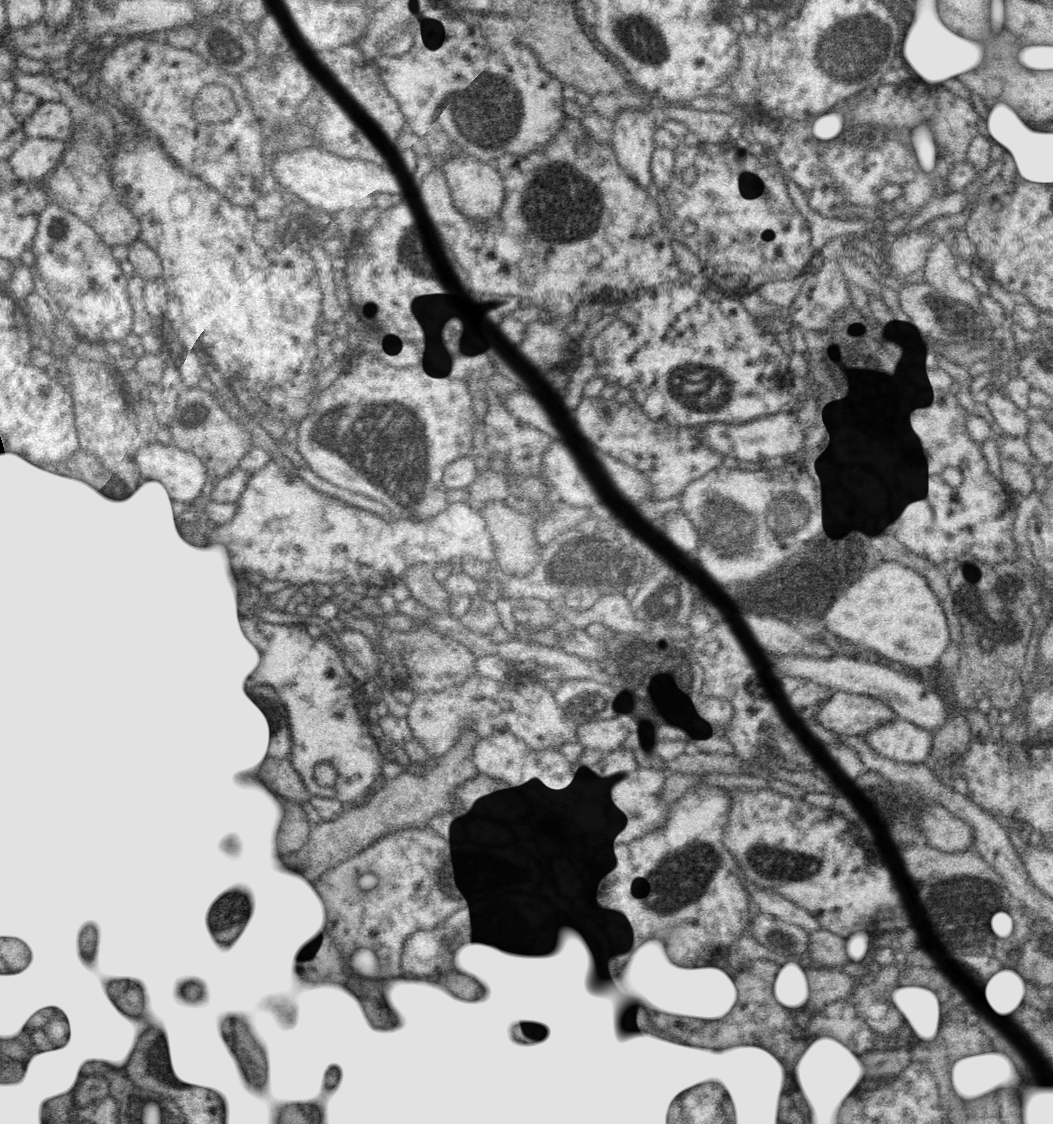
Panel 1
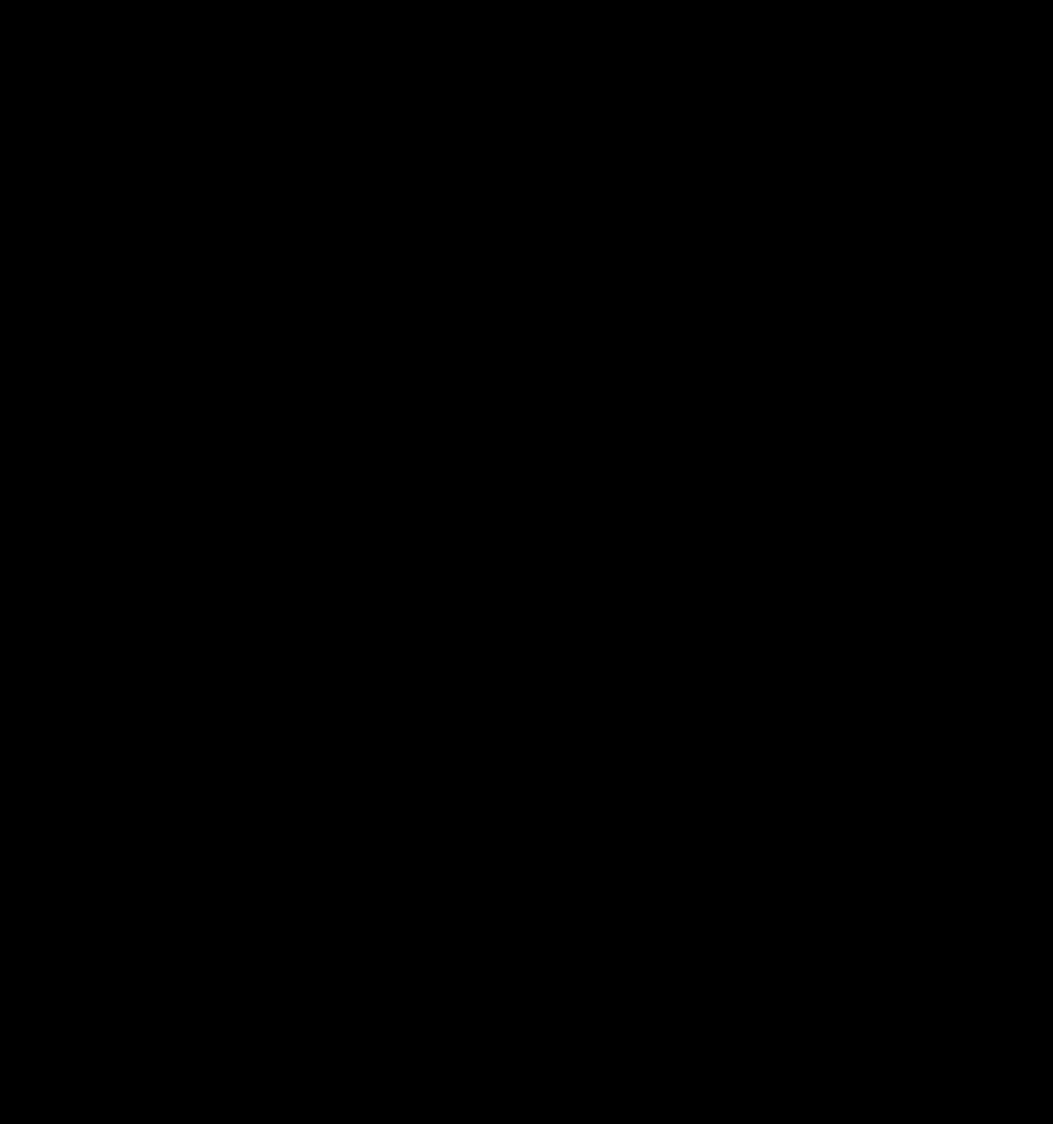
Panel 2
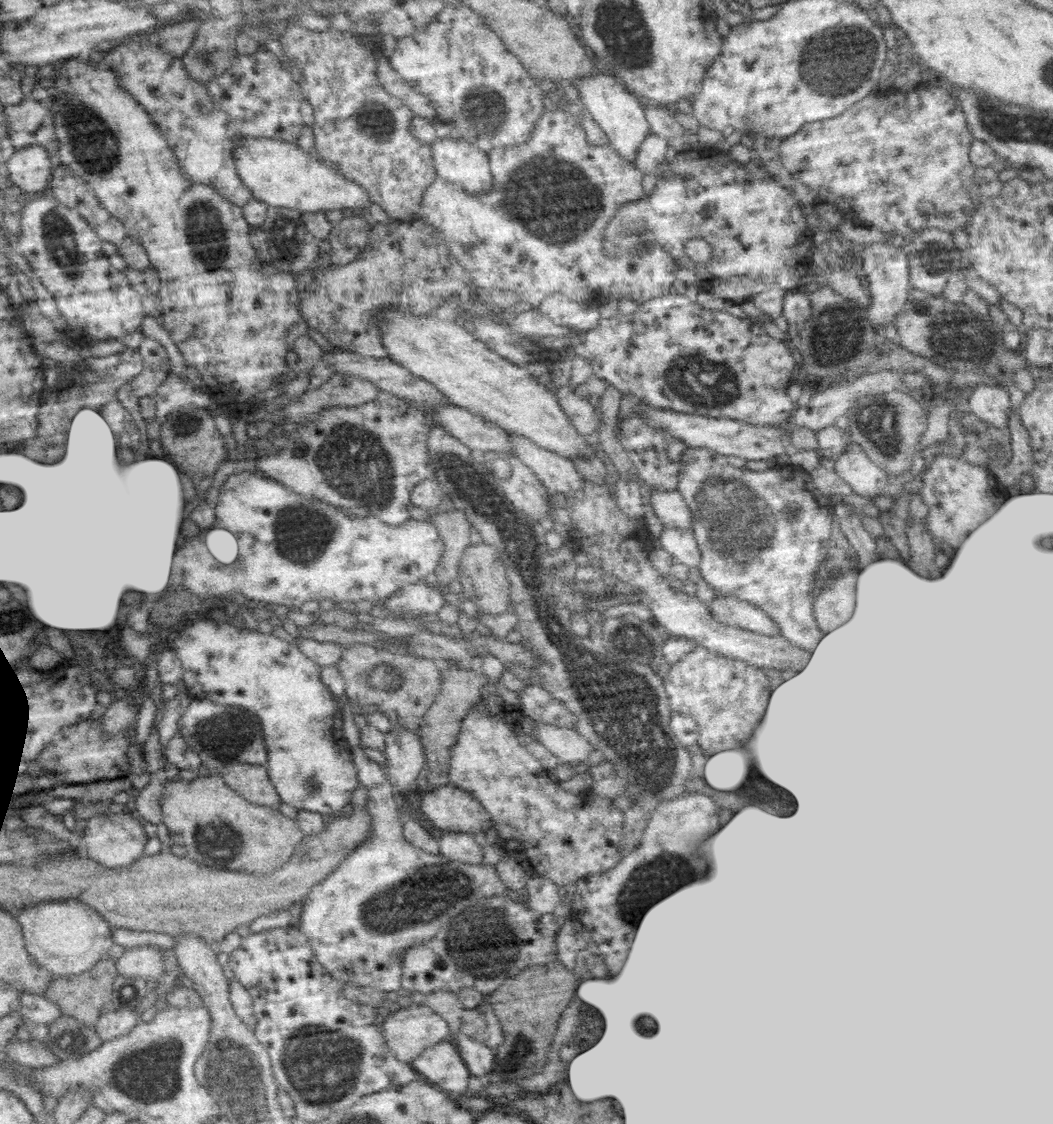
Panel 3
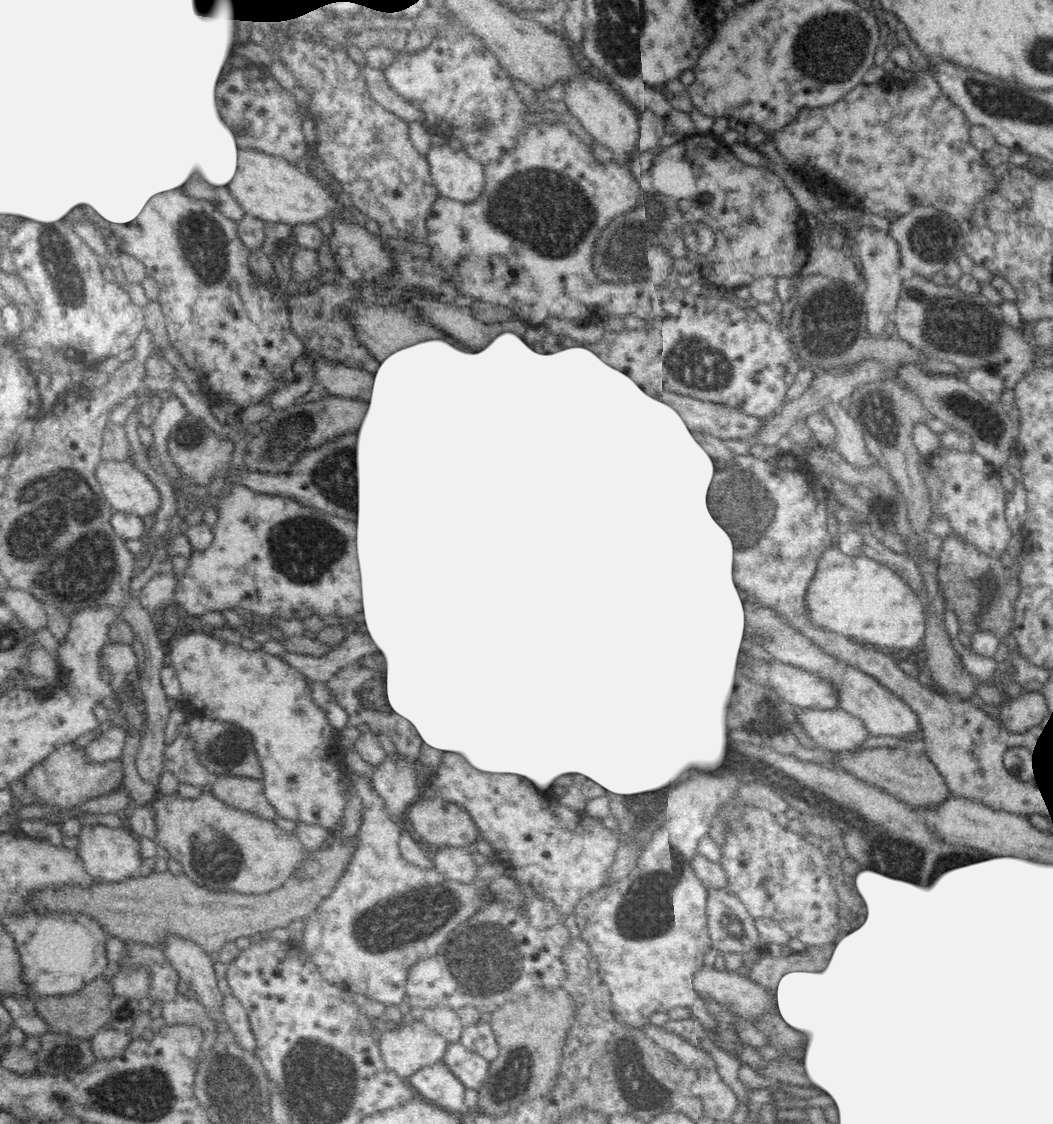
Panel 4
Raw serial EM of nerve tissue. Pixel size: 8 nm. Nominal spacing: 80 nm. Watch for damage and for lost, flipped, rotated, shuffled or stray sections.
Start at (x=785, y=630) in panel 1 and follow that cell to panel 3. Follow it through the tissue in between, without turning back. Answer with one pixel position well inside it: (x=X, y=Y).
(x=740, y=614)

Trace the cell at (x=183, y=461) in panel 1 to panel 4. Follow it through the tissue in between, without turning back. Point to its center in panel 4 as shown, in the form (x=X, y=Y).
(x=130, y=492)

